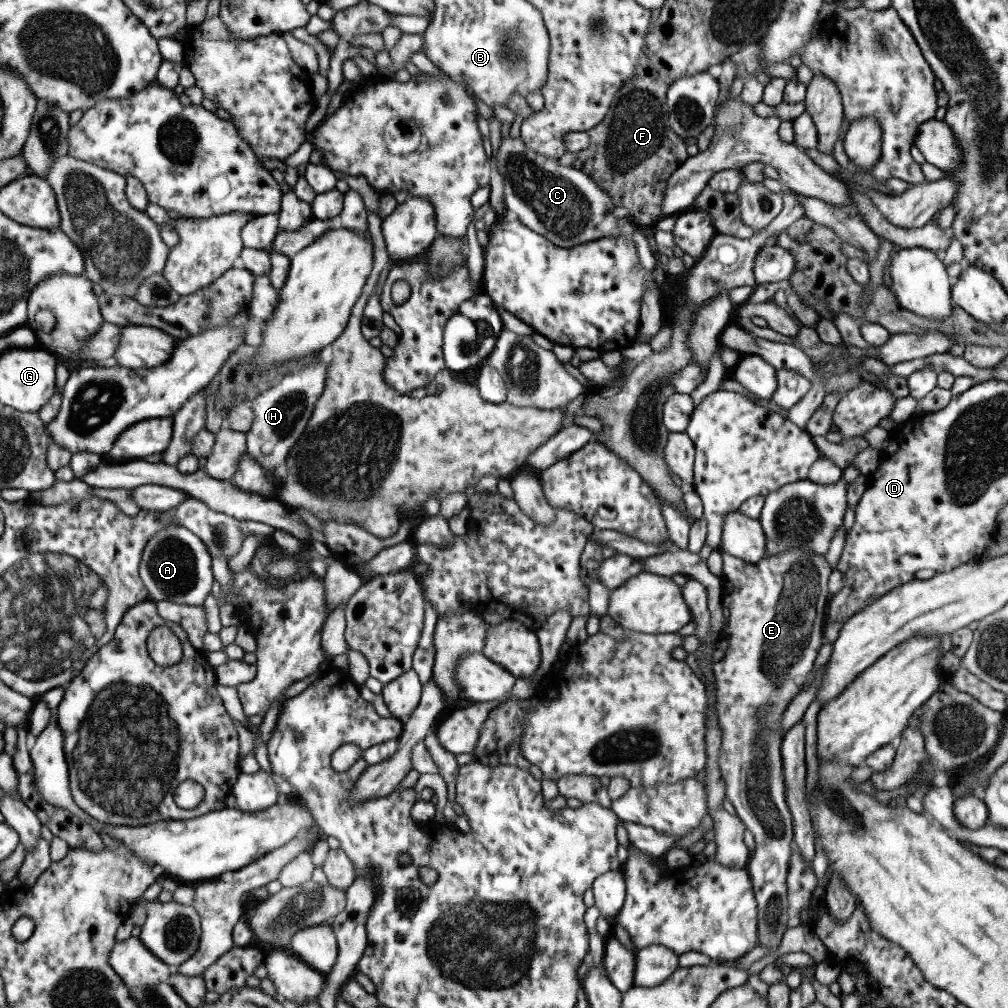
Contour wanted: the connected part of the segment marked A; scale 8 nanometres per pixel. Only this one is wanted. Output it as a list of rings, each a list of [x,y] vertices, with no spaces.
[[[178,525],[157,532],[146,541],[138,565],[139,578],[147,589],[147,600],[168,600],[191,606],[203,604],[205,596],[211,593],[214,580],[210,568],[211,559],[203,542],[189,530]]]

